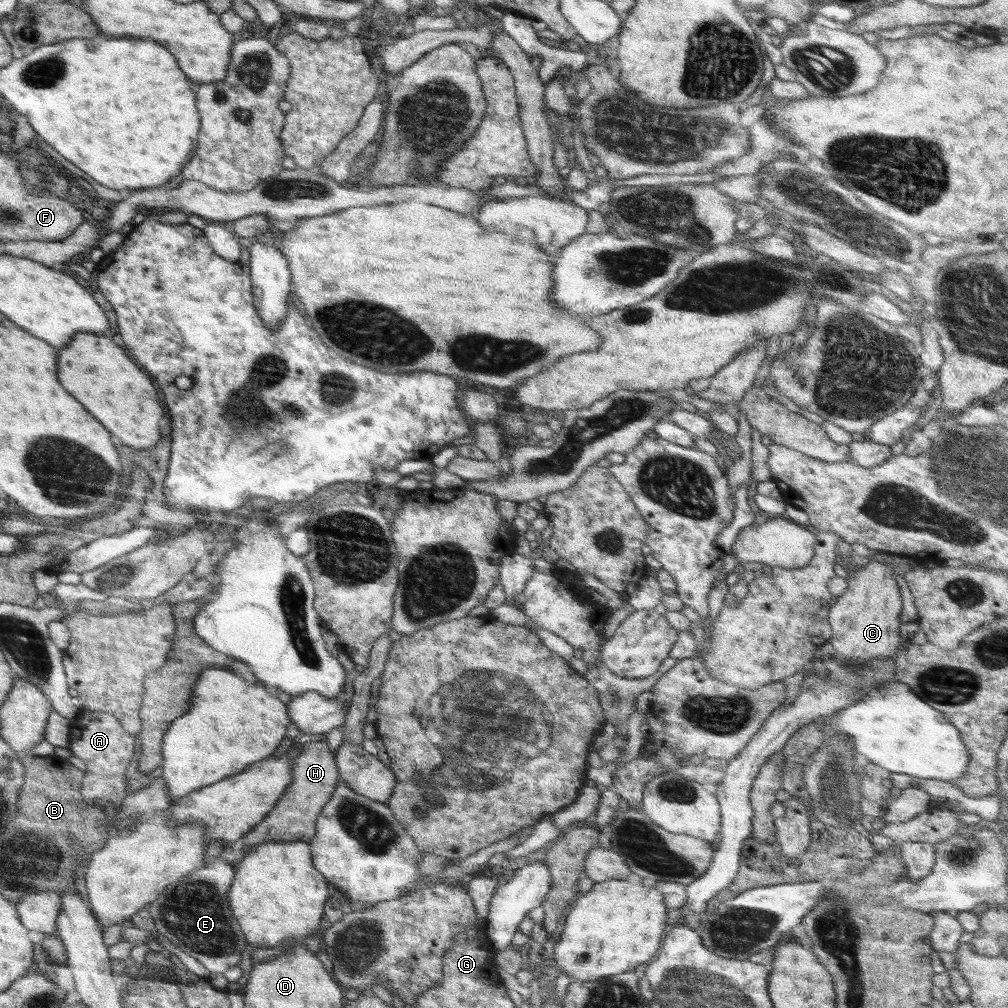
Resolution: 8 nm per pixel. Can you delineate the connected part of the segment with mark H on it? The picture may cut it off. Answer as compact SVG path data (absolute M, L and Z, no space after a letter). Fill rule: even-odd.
M311 741L301 745L301 751L293 759L292 782L286 787L274 808L243 837L244 856L254 845L270 841L310 842L315 835L318 815L323 806L331 799L339 774L334 753L326 742Z

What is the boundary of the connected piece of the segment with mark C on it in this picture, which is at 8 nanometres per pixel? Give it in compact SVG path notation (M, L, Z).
M882 553L869 557L870 562L860 568L853 567L846 575L847 591L840 595L829 609L828 620L832 629L829 644L844 660L870 662L874 658L892 659L901 651L899 620L902 598L896 583L891 557Z

